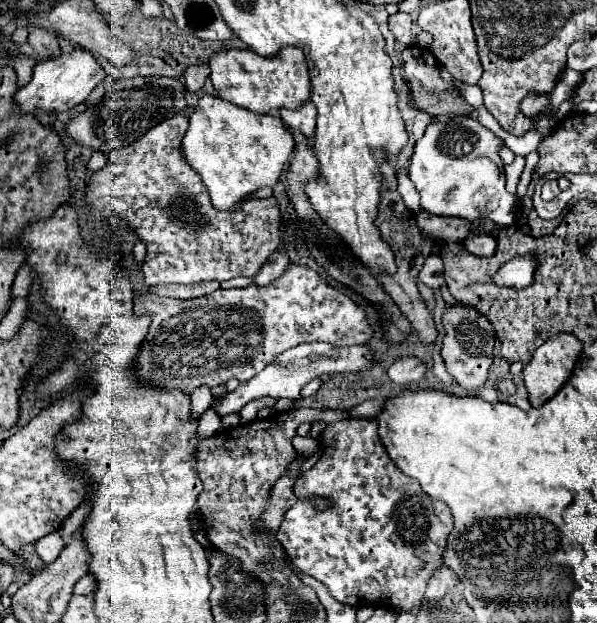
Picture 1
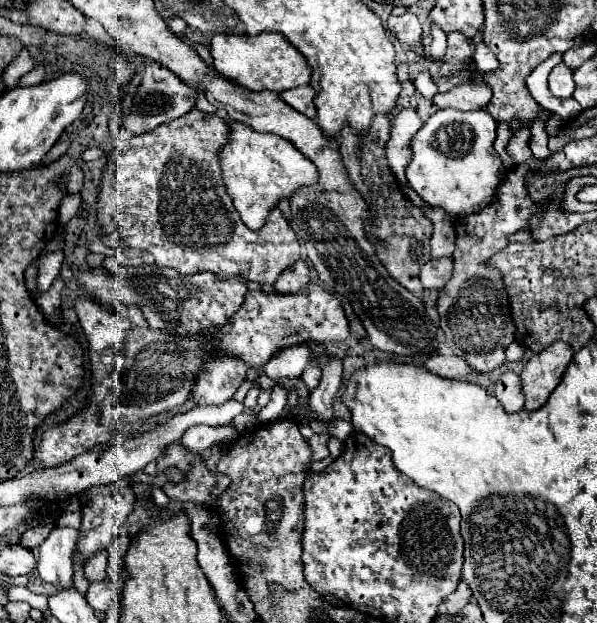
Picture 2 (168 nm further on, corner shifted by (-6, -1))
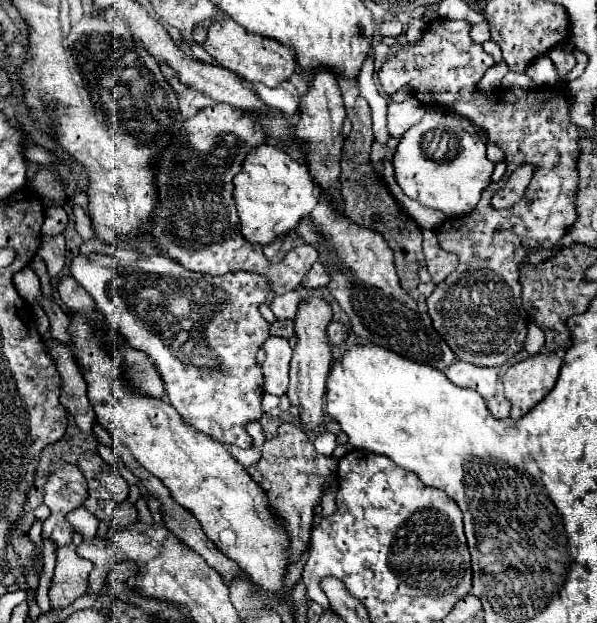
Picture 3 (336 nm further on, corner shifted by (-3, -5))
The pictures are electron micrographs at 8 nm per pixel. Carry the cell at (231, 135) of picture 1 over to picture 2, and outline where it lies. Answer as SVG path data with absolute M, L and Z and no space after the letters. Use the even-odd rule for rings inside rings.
M228 121L228 143L220 149L220 169L228 195L232 197L236 211L250 229L260 229L272 207L282 197L292 197L292 193L302 185L314 185L318 179L318 169L304 157L290 141L276 137L274 133L256 133L250 125L240 121Z

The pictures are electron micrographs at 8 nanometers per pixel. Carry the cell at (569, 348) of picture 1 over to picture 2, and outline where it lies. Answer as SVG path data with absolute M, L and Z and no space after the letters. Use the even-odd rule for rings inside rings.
M556 341L548 349L534 355L522 369L522 391L526 395L526 409L534 411L540 409L554 387L560 383L562 373L566 371L568 363L574 357L574 349L564 343Z

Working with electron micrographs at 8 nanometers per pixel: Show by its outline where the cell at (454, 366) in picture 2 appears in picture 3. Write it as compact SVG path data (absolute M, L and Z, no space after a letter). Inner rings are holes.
M455 361L447 371L447 379L459 387L469 387L475 389L483 399L489 399L497 393L499 389L499 379L497 379L497 369L485 369L477 367L471 363Z

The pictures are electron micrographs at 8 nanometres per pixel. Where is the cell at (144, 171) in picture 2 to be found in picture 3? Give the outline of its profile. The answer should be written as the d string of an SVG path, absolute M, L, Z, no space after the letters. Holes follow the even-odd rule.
M211 105L201 109L197 115L185 121L183 129L171 139L169 147L161 153L157 165L157 187L159 187L159 205L153 211L153 227L151 235L159 241L163 253L171 259L187 267L189 271L209 273L209 275L225 275L233 271L249 271L261 273L271 281L271 289L279 295L293 291L307 275L311 265L317 261L315 249L293 249L279 265L271 265L261 251L261 245L253 245L245 241L241 235L241 223L235 209L233 199L233 177L241 171L243 159L251 149L263 145L265 131L257 125L257 117L253 113L235 113L231 105Z

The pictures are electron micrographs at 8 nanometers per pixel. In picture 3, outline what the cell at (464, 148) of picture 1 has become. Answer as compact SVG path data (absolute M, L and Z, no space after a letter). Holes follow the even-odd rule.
M425 113L419 123L403 133L391 159L393 175L403 193L425 207L439 209L447 217L471 213L491 181L493 163L485 157L485 131L455 113Z

